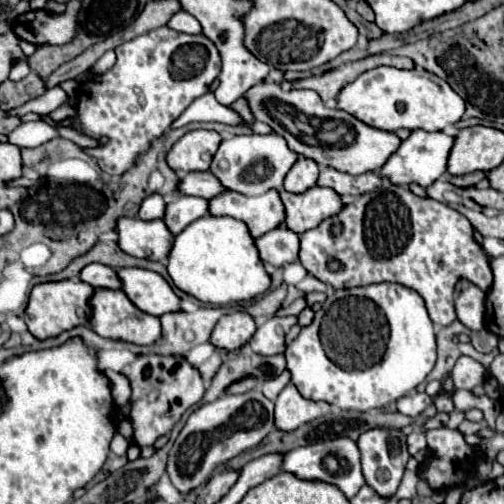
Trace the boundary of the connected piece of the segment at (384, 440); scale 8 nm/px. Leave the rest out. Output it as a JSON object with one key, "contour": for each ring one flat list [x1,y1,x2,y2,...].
{"contour":[[371,429,367,433,363,433,357,441,357,447,361,451,361,471,365,477,365,483,375,489,375,493,379,497,391,499,401,483,409,453,407,453,407,445,405,445,405,435,401,431,385,431,385,429]]}

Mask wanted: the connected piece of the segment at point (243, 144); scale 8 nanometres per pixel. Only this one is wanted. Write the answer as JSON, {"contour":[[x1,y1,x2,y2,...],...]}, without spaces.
{"contour":[[275,133,235,135,219,145,219,151,215,153,215,159,211,163,211,173,229,191,239,191,243,195,261,195,269,189,281,189,287,171,293,167,293,163,297,159,299,159,299,155,293,153,287,147,287,141]]}

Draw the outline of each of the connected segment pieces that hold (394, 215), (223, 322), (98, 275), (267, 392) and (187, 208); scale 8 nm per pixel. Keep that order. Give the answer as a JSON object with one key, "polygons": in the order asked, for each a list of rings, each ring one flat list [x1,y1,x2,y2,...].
{"polygons":[[[403,185,393,191,379,189,363,195,359,201,345,205,339,215,305,231,299,261,313,277,335,289,383,281,415,289,437,325,449,325,455,319,453,289,459,279,467,279,485,293,493,283,489,257,475,241,469,219,445,203,413,195]],[[235,311,231,315,225,315,215,325,215,331,211,333,211,345,215,349,241,349,249,343,249,339,255,333,255,321,251,315,243,311]],[[91,263,81,271,81,281,93,285,95,289,121,289,121,279,117,271,109,265]],[[283,371,283,375,279,375,279,379,269,379,267,383,263,383,263,385,261,385,261,391,263,391,263,395,265,395,267,399,275,401,275,397,279,395,279,391,281,391,289,381,291,381,289,371]],[[179,195,175,201,167,205,165,225,173,235,181,233,189,223,193,223,199,217,205,217,209,213,209,201,191,197,191,195]]]}

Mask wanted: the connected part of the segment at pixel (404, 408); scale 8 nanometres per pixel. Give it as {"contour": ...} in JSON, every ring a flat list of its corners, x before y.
{"contour":[[409,393,397,401,397,411,407,417,417,417,419,413,425,411,425,407,431,405,431,397,427,393]]}

